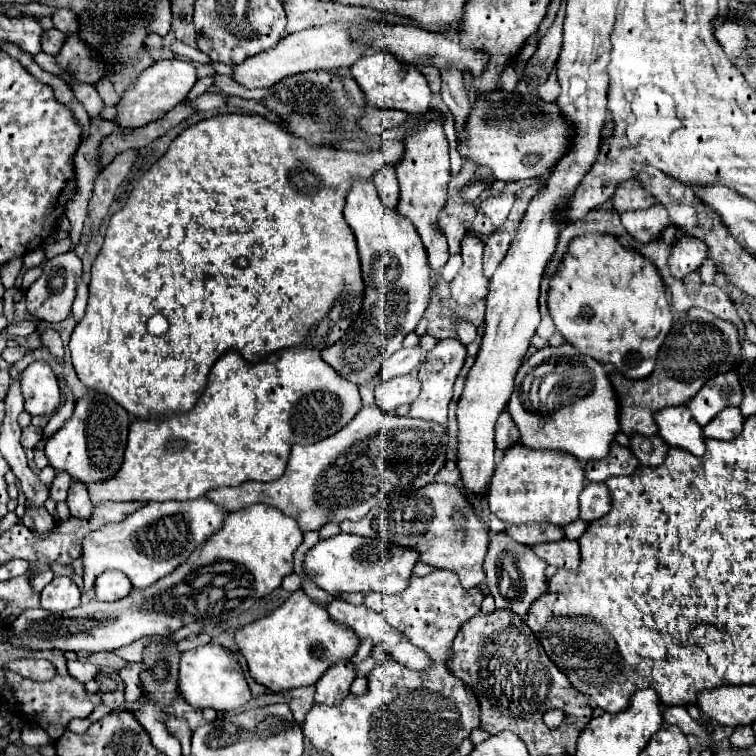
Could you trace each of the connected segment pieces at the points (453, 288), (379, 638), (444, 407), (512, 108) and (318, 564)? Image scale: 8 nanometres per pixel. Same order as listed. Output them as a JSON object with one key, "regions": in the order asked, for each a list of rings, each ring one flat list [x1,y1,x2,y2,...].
{"regions":[[[466,236,462,242,464,266,450,284,450,294,458,304,470,306,486,298,488,280,482,274,482,250,484,242,478,236]],[[334,600,334,602,330,602,330,604,326,606,326,610,328,610,328,614,330,614,334,620,338,620,338,622,350,626,350,628,354,630,354,634,358,636,360,642,366,640,366,638,370,638,370,640,374,642,374,646,382,646,384,650,388,650,388,652,392,654,392,658,394,658,398,664,408,666,410,670,428,670,428,666,432,666,430,656,428,656,424,650,420,650,418,646,410,644,402,632,398,632,398,630,394,630,392,626,388,626,386,618,380,616,378,612,374,612,374,610,366,608,366,606,348,604,348,602,344,602,344,600]],[[456,338,440,340,436,344,436,348,428,352,428,358,424,360,424,364,418,370,418,378,422,382,422,392,412,402,410,416,424,418,424,420,434,420,438,424,446,424,446,420,448,420,448,406,450,406,450,400,452,400,454,380,458,378,458,374,460,374,460,370,464,366,464,360,466,360,466,346,460,344]],[[502,90,478,98,468,118,468,130,458,142,458,152,494,170,494,178,516,182,548,174,568,150,570,126,558,116,556,104,546,104,530,94,506,94]],[[338,534,328,540,320,540,304,558,306,574,322,590,338,596,340,592,384,592,400,594,408,588,408,578,418,562,418,550,396,546,392,542,380,542,374,538,362,538,356,534]]]}

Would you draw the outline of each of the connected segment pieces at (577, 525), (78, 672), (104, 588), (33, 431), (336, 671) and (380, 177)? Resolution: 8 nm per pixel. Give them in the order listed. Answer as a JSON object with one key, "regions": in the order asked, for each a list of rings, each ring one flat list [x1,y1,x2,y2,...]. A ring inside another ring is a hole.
{"regions":[[[576,520,576,522,572,522,572,524,568,524,568,526,564,526,564,534,568,536,568,538,572,538,572,540,578,540,580,536,582,536,582,532,586,530,586,526,588,526,588,522,584,522,584,520]],[[72,660,72,662,68,662,68,672,78,680,78,682,90,682,90,680,94,680,100,672,102,674,108,674,106,672,106,668,98,668,96,664,92,664,92,662,88,662,88,660]],[[102,572,96,578,96,598,104,602,114,602,124,598,132,590,132,584,122,572]],[[28,426,22,430,22,446,24,448,34,448,42,438,42,428,36,426]],[[336,662,332,668,326,670,326,674,316,682,316,702,334,706,344,700,344,696,350,690,350,684,356,676,356,668,352,662]],[[386,166,382,170,376,172,374,176,380,200,386,208,396,208,398,206,398,198,400,198,400,190,398,190,398,180,396,180,396,172,394,168]]]}

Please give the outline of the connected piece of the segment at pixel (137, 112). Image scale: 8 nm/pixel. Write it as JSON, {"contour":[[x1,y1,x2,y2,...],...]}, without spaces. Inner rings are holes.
{"contour":[[172,58,172,60,158,60,156,64,146,68,138,76,138,80,126,90,126,94,122,96,122,102,116,106,118,108,116,122,120,126,126,126,126,128,138,128,138,126,146,126,152,120,162,118,176,104,186,100,188,92,196,84,196,80,198,80,198,76,196,76,196,68,194,68,192,62,176,60,176,58]]}

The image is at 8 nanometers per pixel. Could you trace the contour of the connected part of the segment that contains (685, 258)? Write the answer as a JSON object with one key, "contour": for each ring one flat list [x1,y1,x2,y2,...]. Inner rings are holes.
{"contour":[[676,236,670,248,670,274,676,278,686,276,700,268,700,264,708,258,706,244,692,236]]}

